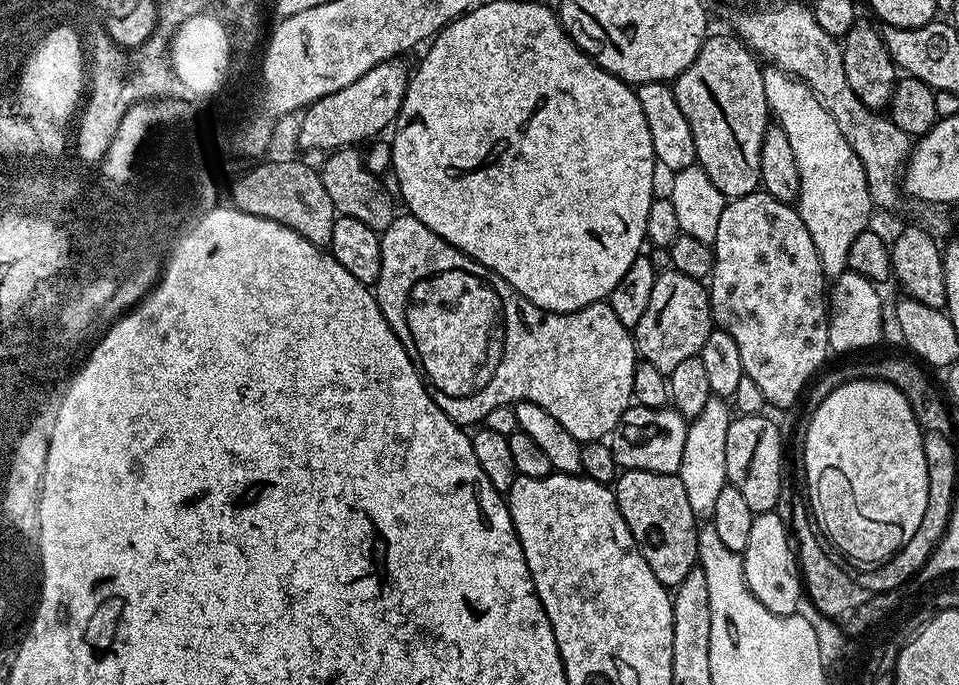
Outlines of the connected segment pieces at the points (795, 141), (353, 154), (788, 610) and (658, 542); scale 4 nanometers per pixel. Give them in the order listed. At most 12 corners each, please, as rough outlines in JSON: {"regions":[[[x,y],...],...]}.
{"regions":[[[805,84],[773,113],[825,277],[874,212],[862,162]],[[359,147],[318,171],[341,216],[382,233],[398,215]],[[779,511],[757,512],[743,550],[746,586],[796,615],[802,577]],[[629,468],[614,491],[646,566],[675,590],[697,567],[679,475]]]}

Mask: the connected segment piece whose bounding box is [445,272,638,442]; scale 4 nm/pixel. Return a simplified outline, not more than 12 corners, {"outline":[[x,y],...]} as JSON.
{"outline":[[496,272],[510,332],[498,386],[445,414],[525,400],[576,440],[633,403],[633,333],[611,303],[548,312]]}

